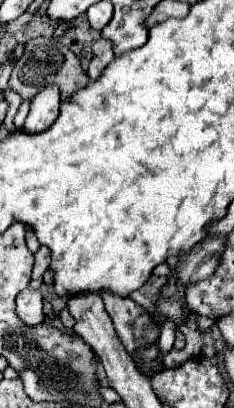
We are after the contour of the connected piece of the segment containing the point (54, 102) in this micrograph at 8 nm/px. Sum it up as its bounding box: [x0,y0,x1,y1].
[24,85,60,133]

